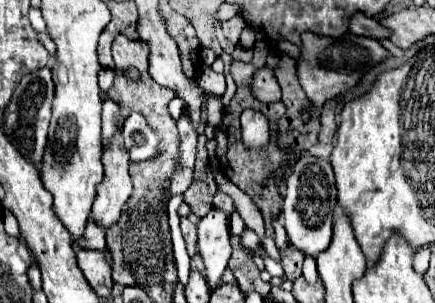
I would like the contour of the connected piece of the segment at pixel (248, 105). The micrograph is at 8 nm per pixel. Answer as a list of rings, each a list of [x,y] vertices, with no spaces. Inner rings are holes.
[[[261,39],[261,41],[257,41],[255,47],[253,47],[253,61],[251,61],[251,63],[233,61],[233,65],[231,65],[231,77],[233,77],[235,83],[237,83],[237,93],[235,93],[235,97],[231,99],[229,109],[225,111],[225,117],[223,117],[223,121],[221,121],[221,125],[219,125],[217,133],[215,133],[215,139],[217,139],[217,161],[219,161],[219,167],[221,167],[223,175],[225,175],[233,185],[237,185],[241,191],[245,191],[245,193],[255,201],[255,205],[257,205],[257,207],[261,209],[261,213],[263,213],[267,235],[273,235],[271,219],[277,217],[279,207],[281,207],[281,195],[279,195],[275,183],[273,183],[273,177],[275,177],[275,171],[285,163],[287,153],[277,147],[277,131],[275,131],[275,129],[273,129],[273,133],[271,133],[271,139],[269,139],[267,147],[251,149],[251,147],[243,145],[243,141],[241,141],[241,127],[239,127],[239,115],[241,115],[241,111],[245,111],[245,109],[255,109],[255,111],[263,113],[271,123],[275,123],[275,121],[285,113],[285,105],[283,105],[281,101],[271,103],[271,105],[265,105],[265,103],[259,103],[259,101],[251,95],[251,91],[249,91],[249,81],[251,81],[253,73],[265,65],[267,53],[269,53],[269,43],[267,43],[265,39]]]

